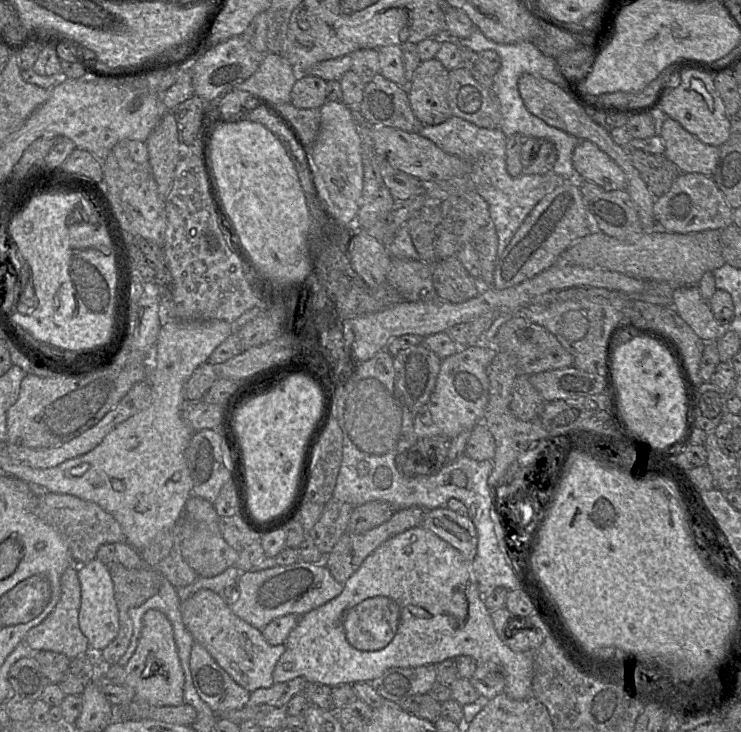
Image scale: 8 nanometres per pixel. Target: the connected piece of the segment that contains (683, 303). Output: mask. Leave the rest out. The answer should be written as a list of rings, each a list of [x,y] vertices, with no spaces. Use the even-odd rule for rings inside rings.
[[[697,286],[675,287],[672,306],[704,342],[714,342],[723,332]]]

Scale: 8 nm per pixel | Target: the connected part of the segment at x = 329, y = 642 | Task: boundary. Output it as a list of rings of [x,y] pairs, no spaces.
[[[417,526],[395,535],[380,545],[360,565],[358,570],[346,581],[343,592],[324,605],[301,616],[297,626],[291,631],[284,643],[285,652],[278,660],[274,671],[274,683],[283,683],[294,678],[303,678],[308,683],[321,683],[329,687],[340,684],[370,683],[392,667],[412,668],[422,665],[439,664],[446,659],[455,659],[460,655],[473,657],[477,662],[500,662],[506,672],[504,693],[516,700],[533,696],[532,679],[534,668],[534,652],[515,652],[499,637],[491,618],[491,612],[484,603],[478,588],[477,579],[472,570],[472,561],[468,561],[452,545],[438,537],[423,526]]]

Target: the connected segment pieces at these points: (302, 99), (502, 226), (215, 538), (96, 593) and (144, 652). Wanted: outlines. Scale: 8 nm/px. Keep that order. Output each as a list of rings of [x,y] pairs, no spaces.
[[[309,73],[300,74],[291,91],[291,103],[299,109],[321,108],[326,102],[327,81]]]
[[[452,116],[437,125],[423,125],[418,134],[431,140],[446,153],[470,163],[469,176],[474,183],[475,191],[489,205],[491,224],[498,236],[498,258],[536,204],[565,182],[552,171],[544,175],[521,174],[518,177],[511,177],[506,169],[507,137],[500,128],[480,128],[460,117]]]
[[[191,495],[181,516],[181,553],[184,561],[199,577],[212,578],[235,566],[239,552],[223,538],[219,529],[219,516],[212,503]]]
[[[94,559],[77,567],[81,587],[79,627],[86,636],[92,654],[100,653],[119,632],[118,609],[114,598],[112,578],[108,566]]]
[[[148,610],[142,619],[138,645],[128,663],[125,685],[135,692],[132,704],[151,706],[179,706],[184,703],[184,671],[180,663],[173,628],[168,618],[159,610]]]

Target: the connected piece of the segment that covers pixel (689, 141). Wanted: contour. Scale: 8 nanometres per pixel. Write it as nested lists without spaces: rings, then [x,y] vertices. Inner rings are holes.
[[[666,117],[661,129],[664,155],[675,163],[682,173],[701,173],[712,176],[719,156],[719,147],[700,141],[671,117]]]

